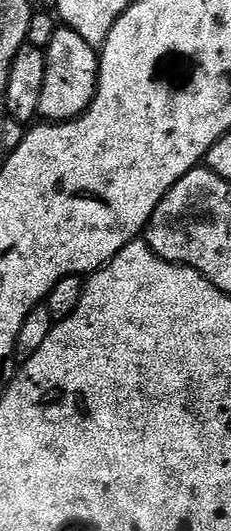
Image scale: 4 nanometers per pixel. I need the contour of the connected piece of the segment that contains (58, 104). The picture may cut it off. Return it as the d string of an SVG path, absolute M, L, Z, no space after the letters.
M66 26L56 27L45 50L47 69L45 86L41 86L39 116L47 122L76 120L91 105L99 85L99 52L81 34Z

